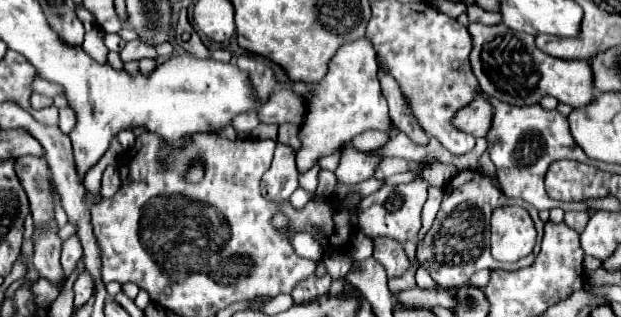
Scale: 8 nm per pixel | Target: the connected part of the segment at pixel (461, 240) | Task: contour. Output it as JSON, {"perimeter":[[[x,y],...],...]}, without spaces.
{"perimeter":[[[461,171],[457,173],[445,187],[445,197],[441,203],[441,209],[427,231],[427,235],[421,241],[421,247],[417,245],[417,259],[419,263],[429,271],[433,281],[441,289],[457,289],[465,283],[469,283],[469,277],[477,273],[479,269],[505,269],[515,271],[521,267],[527,267],[535,261],[539,247],[529,257],[523,257],[517,263],[501,263],[491,257],[489,251],[489,219],[493,209],[511,205],[513,199],[505,197],[497,185],[493,185],[493,179],[487,177],[481,171]]]}

